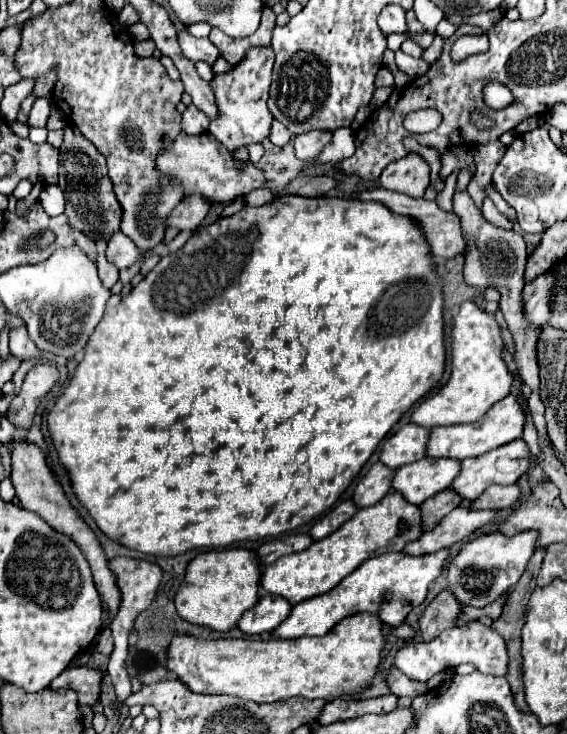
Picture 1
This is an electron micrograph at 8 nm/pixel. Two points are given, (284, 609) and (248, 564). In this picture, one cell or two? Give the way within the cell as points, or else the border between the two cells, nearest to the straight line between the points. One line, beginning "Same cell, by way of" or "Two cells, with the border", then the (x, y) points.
Two cells, with the border (237, 627), (238, 622), (242, 619), (242, 616), (246, 612), (248, 612), (248, 610), (254, 608), (254, 606), (259, 602), (259, 597), (261, 594)

